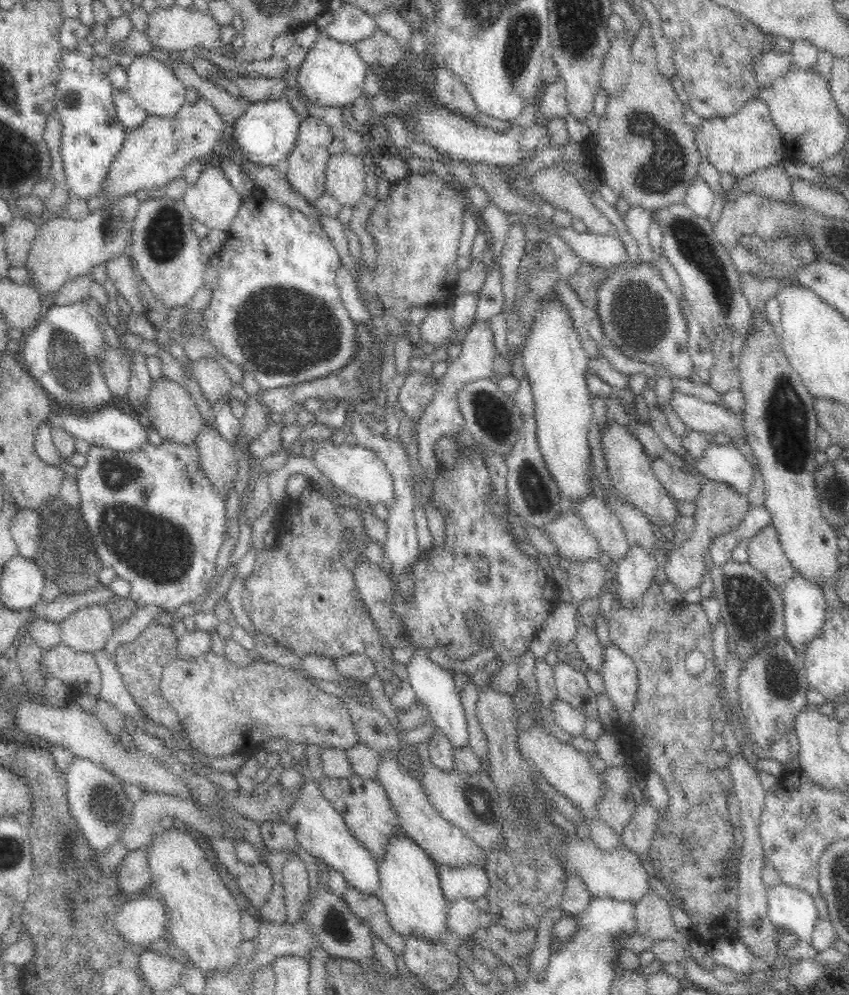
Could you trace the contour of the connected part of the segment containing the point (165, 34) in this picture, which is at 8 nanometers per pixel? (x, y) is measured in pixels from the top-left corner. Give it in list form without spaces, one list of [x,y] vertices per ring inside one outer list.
[[[172,4],[168,8],[160,8],[150,15],[150,30],[148,38],[158,49],[168,51],[172,55],[177,55],[182,51],[195,51],[202,47],[208,52],[230,58],[234,54],[231,44],[226,44],[223,40],[223,27],[210,12],[202,12],[193,4],[180,6]]]

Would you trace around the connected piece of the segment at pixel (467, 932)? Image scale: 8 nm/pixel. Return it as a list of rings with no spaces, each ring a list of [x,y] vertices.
[[[459,897],[447,904],[447,924],[460,938],[465,939],[479,929],[478,916],[481,913],[474,901]]]

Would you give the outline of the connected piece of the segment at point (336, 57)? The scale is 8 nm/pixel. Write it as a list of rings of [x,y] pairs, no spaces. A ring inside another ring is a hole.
[[[319,34],[296,74],[296,84],[310,103],[318,106],[340,107],[351,105],[360,95],[367,75],[368,65],[352,43],[344,43]]]

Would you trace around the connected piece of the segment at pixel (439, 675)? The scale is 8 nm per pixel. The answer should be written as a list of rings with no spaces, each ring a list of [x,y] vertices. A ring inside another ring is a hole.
[[[414,648],[414,654],[406,665],[407,680],[413,688],[416,698],[419,698],[428,707],[430,718],[437,724],[437,728],[450,739],[454,752],[463,751],[469,746],[469,732],[461,698],[454,687],[453,674],[446,671],[446,668],[430,661],[429,652],[426,650]]]

